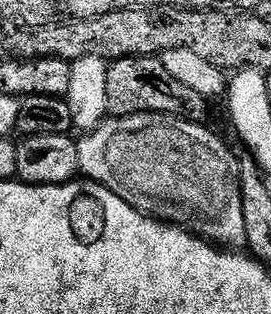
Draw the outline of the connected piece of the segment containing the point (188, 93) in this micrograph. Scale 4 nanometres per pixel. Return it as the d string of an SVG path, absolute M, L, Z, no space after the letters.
M129 56L109 61L106 90L108 92L106 111L111 117L155 112L175 116L181 120L191 120L197 124L207 119L205 116L208 100L191 87L184 86L179 79L172 78L157 56Z

